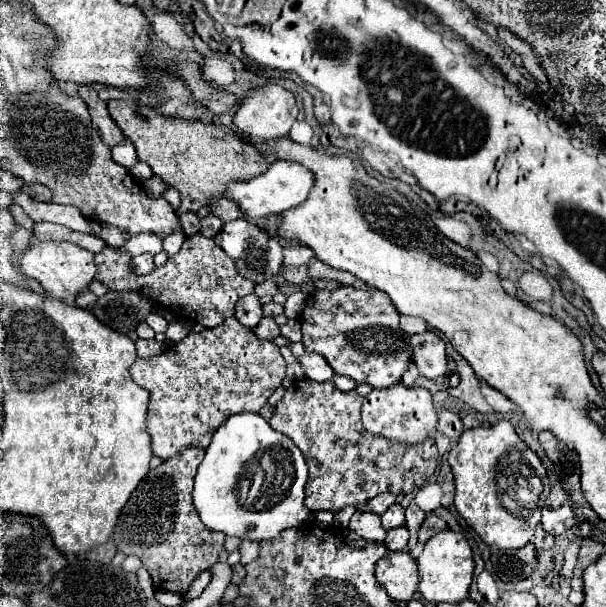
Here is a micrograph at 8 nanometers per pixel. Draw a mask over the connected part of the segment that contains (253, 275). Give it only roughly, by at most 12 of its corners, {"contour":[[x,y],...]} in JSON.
{"contour":[[246,219],[214,241],[262,283],[282,269],[282,245]]}

